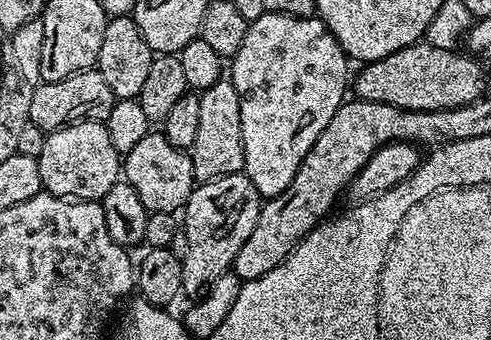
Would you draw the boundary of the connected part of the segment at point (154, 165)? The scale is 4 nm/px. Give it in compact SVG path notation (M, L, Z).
M151 130L144 138L140 138L137 146L124 156L124 178L140 194L140 202L144 202L147 213L173 212L185 209L188 198L194 193L196 181L192 162L183 149L172 146L161 131Z

